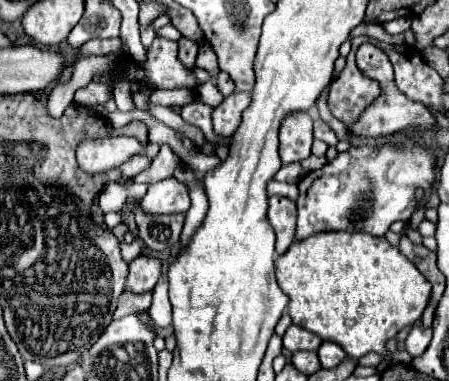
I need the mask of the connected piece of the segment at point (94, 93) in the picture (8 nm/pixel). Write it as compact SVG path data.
M90 82L86 87L78 89L74 94L74 102L79 105L95 107L101 105L112 96L109 84Z

